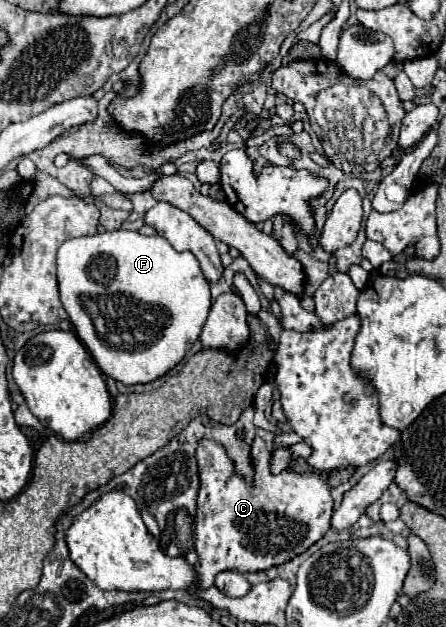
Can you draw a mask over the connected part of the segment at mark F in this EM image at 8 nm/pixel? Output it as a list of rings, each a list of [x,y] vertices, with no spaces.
[[[124,229],[68,239],[58,249],[58,285],[76,335],[86,343],[96,365],[124,385],[150,383],[174,369],[188,347],[200,337],[202,325],[212,307],[210,283],[204,279],[198,259],[190,251],[178,253],[160,235],[144,237],[136,231]]]

